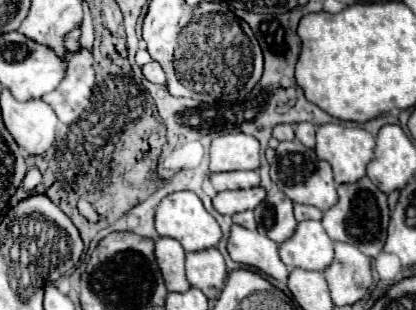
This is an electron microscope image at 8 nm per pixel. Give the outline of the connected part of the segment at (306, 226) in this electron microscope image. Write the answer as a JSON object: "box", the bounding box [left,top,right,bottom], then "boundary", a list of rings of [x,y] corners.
{"box":[278,220,334,270],"boundary":[[[316,220],[298,222],[296,232],[278,248],[280,260],[284,260],[288,268],[296,266],[302,270],[324,270],[334,258],[332,240]]]}

